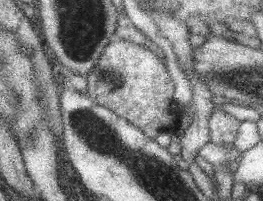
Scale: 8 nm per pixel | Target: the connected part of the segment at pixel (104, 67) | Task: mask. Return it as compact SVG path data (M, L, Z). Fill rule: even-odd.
M117 39L107 45L99 64L88 77L87 94L120 117L139 126L152 140L160 133L176 131L182 116L181 107L174 99L174 81L168 67L156 50L133 41Z

